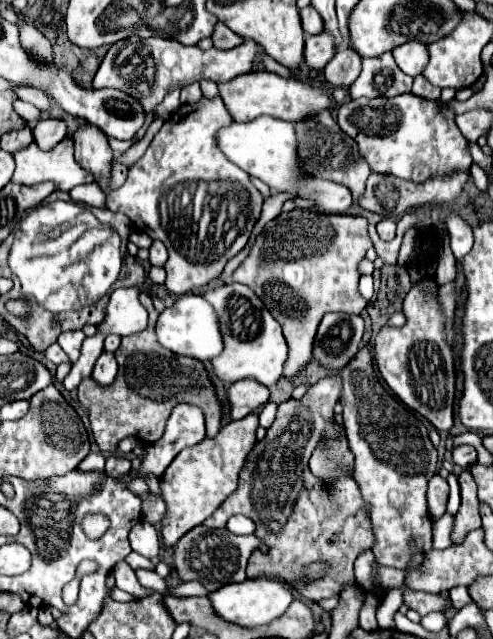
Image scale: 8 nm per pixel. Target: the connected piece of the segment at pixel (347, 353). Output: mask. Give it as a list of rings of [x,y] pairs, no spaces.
[[[327,313],[319,325],[313,355],[327,369],[339,371],[357,353],[363,337],[363,317],[349,313]]]

